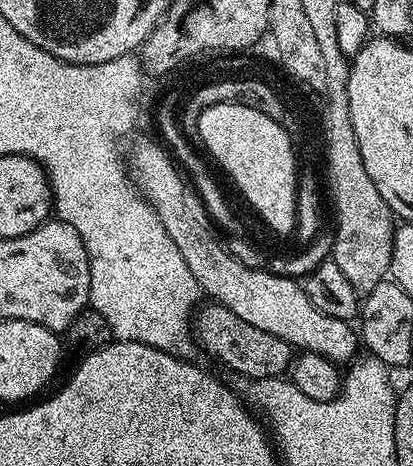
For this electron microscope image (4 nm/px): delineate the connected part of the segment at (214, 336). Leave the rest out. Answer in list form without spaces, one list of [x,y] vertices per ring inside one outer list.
[[[203,304],[198,307],[193,318],[193,338],[196,343],[203,345],[203,350],[211,358],[216,358],[232,370],[232,375],[241,378],[277,378],[288,373],[293,361],[293,347],[281,336],[273,336],[273,332],[261,332],[261,328],[253,328],[253,324],[245,324],[241,316],[233,316],[229,308],[218,304]]]

